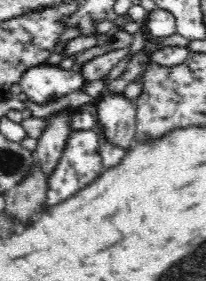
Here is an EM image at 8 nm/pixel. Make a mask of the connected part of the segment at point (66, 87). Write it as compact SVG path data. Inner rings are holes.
M43 63L28 68L18 84L20 91L24 92L31 102L42 105L45 101L56 100L79 90L85 82L80 72Z

